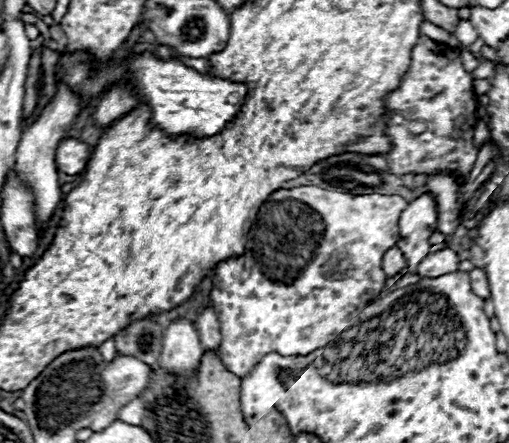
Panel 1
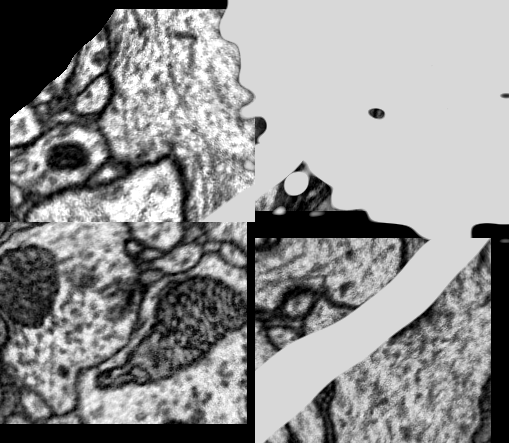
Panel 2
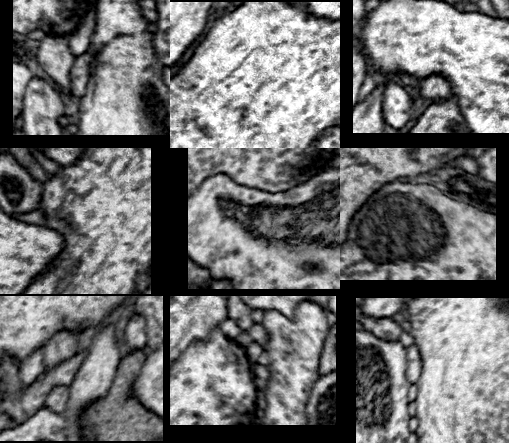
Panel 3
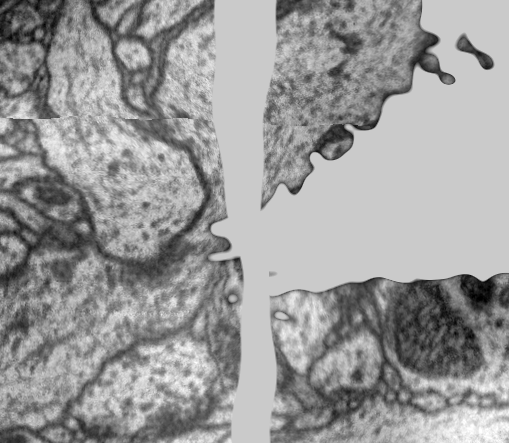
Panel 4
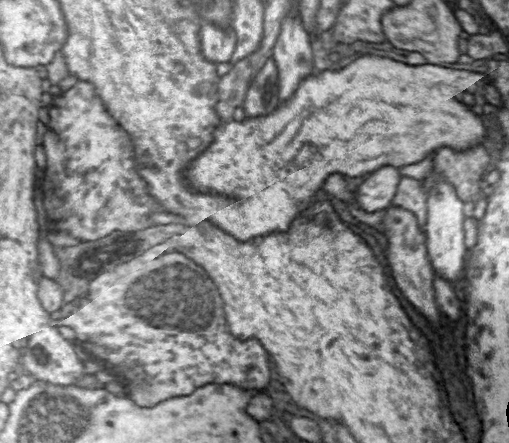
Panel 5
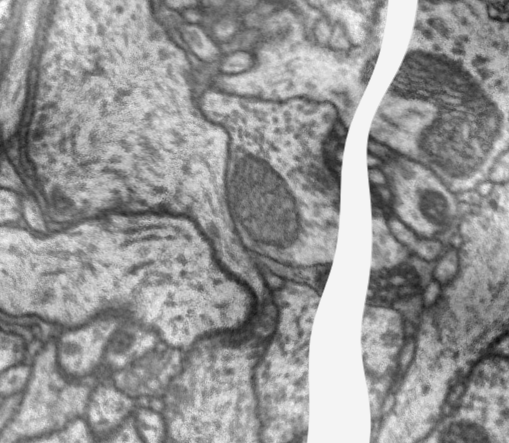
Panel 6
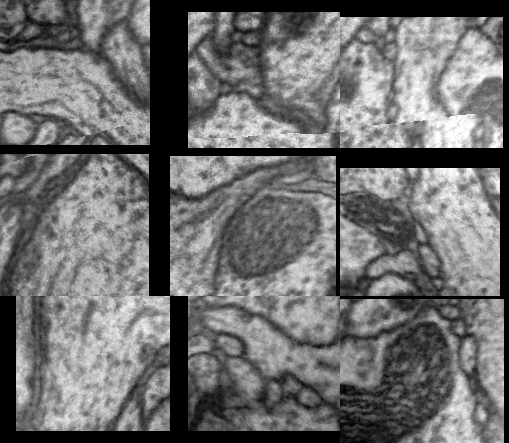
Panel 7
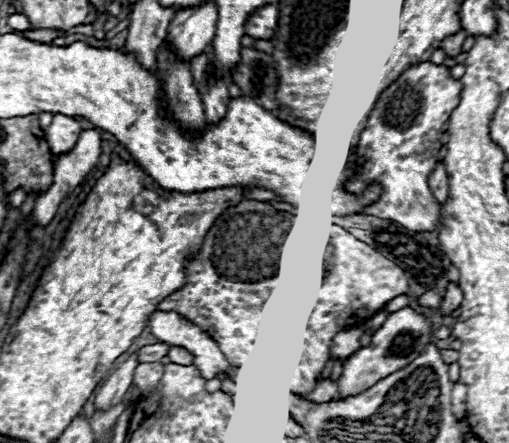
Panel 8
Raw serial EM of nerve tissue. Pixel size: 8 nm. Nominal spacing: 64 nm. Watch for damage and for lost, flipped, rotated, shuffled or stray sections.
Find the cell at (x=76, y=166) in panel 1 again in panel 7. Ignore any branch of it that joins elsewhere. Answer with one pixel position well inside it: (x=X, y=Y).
(x=18, y=130)

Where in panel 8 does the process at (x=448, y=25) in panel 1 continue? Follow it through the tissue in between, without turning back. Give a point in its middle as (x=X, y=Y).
(x=453, y=46)

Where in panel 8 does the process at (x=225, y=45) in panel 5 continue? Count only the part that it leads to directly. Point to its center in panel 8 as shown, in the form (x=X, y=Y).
(x=261, y=25)

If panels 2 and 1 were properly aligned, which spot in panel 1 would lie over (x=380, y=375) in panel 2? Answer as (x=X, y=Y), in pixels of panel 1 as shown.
(x=140, y=186)

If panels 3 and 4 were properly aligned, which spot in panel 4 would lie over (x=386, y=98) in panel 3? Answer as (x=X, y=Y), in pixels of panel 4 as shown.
(x=128, y=46)

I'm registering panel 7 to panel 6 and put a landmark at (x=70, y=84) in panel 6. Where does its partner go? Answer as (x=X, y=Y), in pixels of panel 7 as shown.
(x=45, y=277)

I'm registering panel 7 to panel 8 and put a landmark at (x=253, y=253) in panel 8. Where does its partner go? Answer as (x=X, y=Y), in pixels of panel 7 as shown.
(x=270, y=238)

